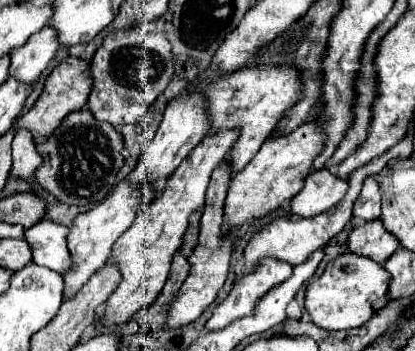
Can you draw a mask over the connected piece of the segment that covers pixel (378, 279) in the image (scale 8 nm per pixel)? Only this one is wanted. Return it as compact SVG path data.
M344 252L326 264L326 270L318 280L308 284L306 310L312 316L312 322L324 330L360 328L360 326L364 326L364 322L368 322L368 318L372 318L376 314L374 306L388 298L388 282L390 282L390 274L388 274L388 270L384 270L382 264L372 262L370 258L360 258L358 254L352 254L352 252Z

